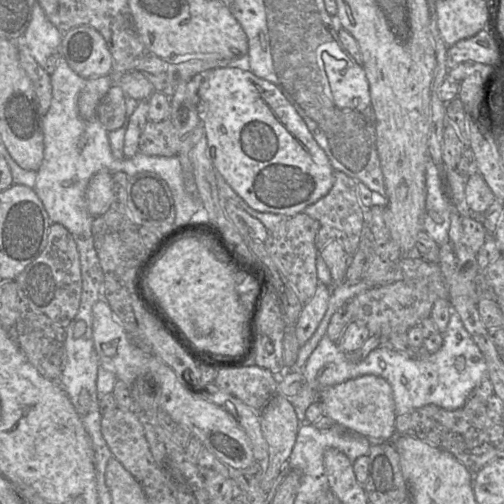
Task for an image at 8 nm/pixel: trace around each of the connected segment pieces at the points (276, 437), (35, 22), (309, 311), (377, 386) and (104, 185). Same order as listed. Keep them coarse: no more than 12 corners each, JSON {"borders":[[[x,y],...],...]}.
{"borders":[[[276,393],[259,413],[268,444],[262,488],[267,492],[288,460],[301,421]],[[36,1],[29,26],[16,42],[44,67],[59,53],[62,32]],[[318,280],[295,323],[300,346],[322,321],[332,289]],[[363,375],[325,388],[324,415],[372,442],[396,434],[391,385]],[[102,170],[90,180],[85,201],[93,216],[114,201],[112,172]]]}

